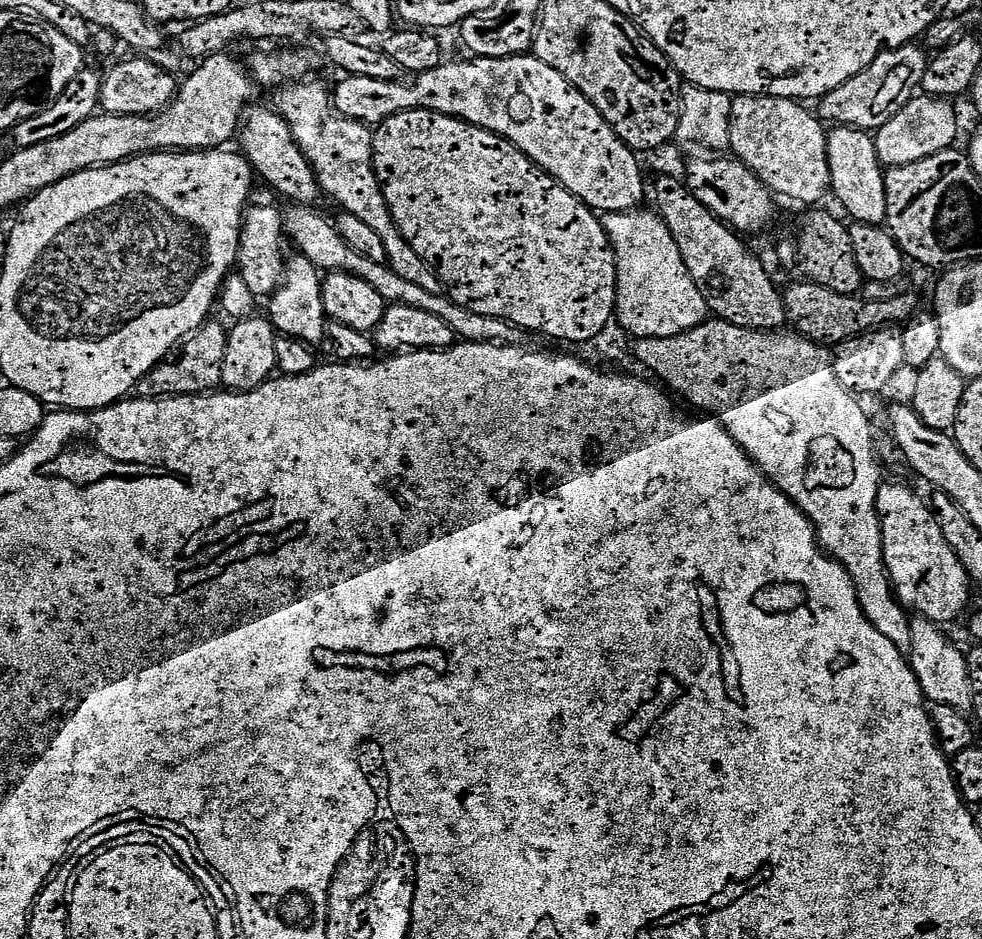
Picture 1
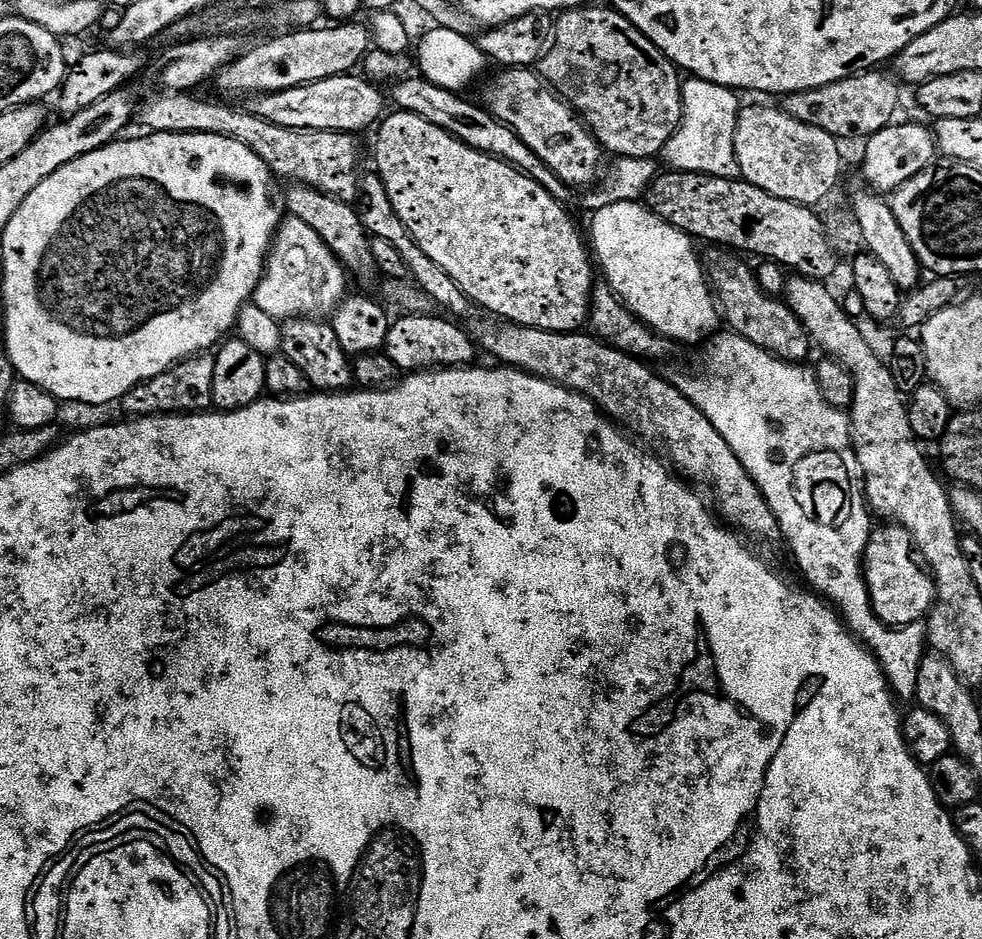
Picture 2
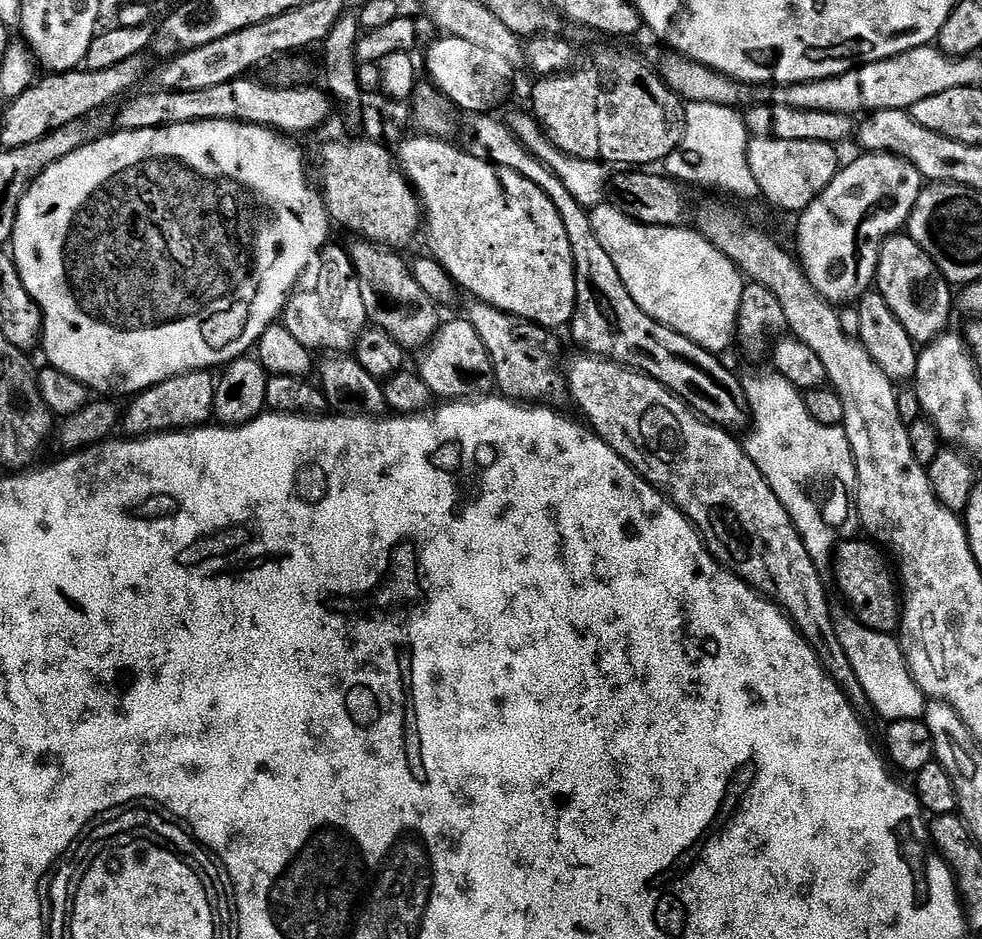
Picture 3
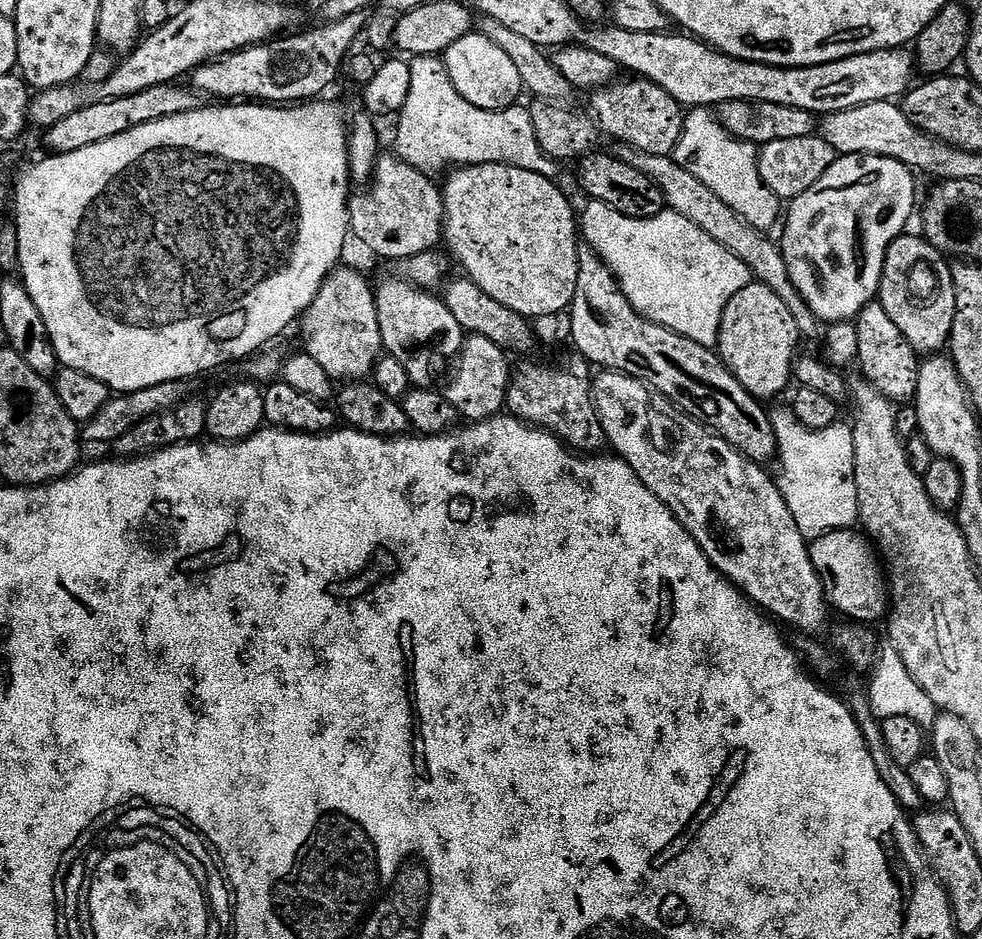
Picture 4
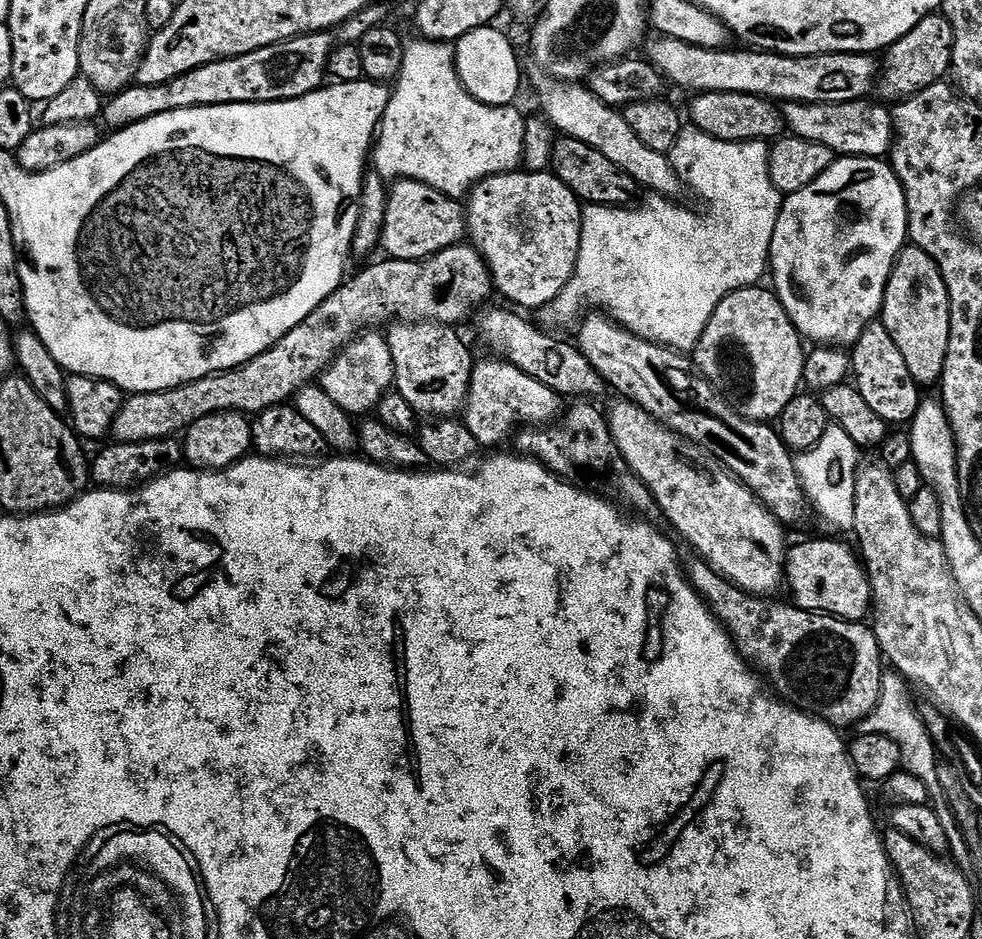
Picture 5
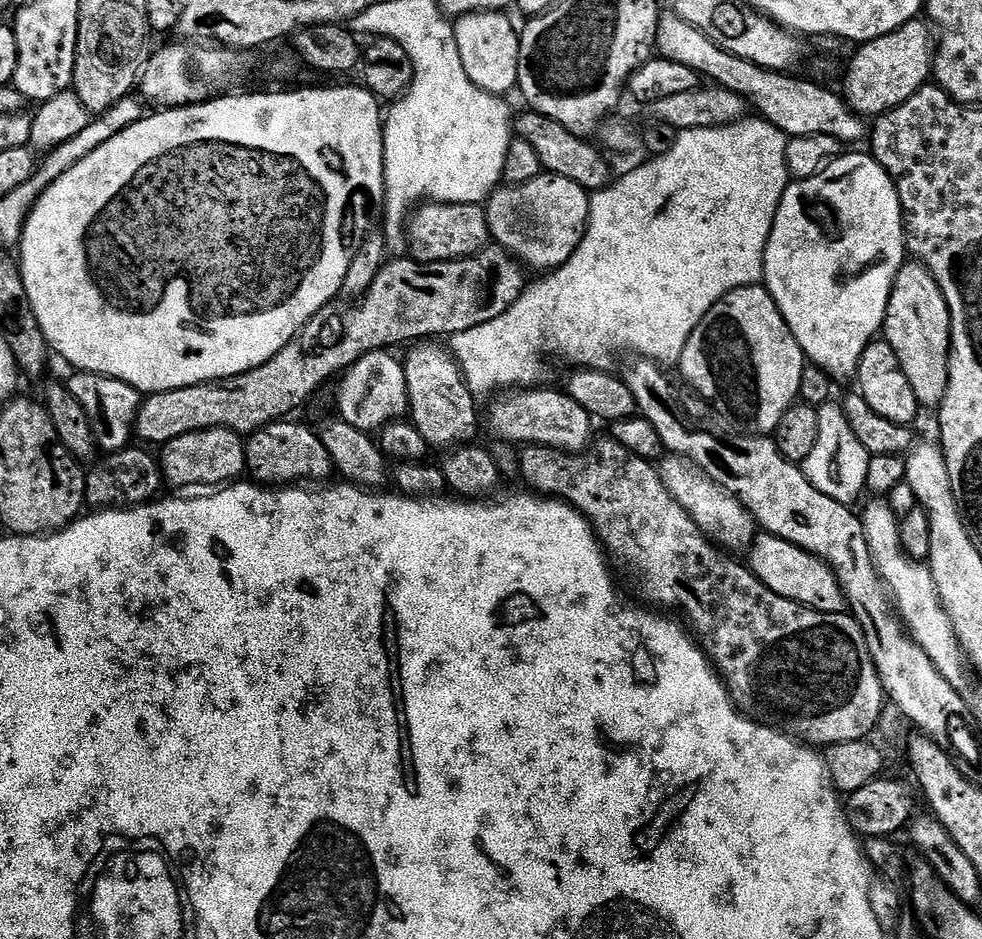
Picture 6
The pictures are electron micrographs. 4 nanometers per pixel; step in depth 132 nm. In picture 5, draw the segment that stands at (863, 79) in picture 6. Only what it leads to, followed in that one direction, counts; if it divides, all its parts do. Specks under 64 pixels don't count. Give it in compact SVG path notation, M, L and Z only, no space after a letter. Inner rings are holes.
M943 14L926 17L910 34L906 34L887 49L882 60L882 76L901 97L915 96L931 84L939 84L949 75L952 67L952 24Z

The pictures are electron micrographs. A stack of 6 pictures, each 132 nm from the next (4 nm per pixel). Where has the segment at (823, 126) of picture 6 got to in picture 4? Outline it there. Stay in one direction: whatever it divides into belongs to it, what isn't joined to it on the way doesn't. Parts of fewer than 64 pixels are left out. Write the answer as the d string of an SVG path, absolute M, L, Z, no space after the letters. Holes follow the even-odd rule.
M879 100L845 112L833 112L823 120L822 135L840 156L889 156L920 174L932 168L932 156L936 156L932 143L937 137L910 123L903 107L895 103Z

